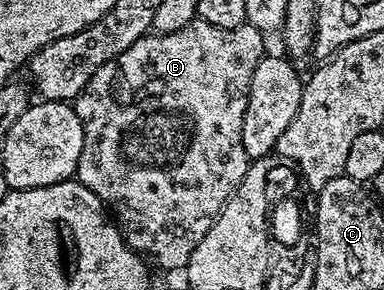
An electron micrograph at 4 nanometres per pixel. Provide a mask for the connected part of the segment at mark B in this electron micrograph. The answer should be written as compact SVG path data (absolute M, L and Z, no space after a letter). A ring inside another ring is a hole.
M197 19L191 21L186 27L182 27L182 31L153 32L151 35L145 35L142 39L138 39L138 43L126 47L122 55L102 63L102 67L94 71L90 83L86 83L86 87L74 102L84 136L82 155L78 159L78 167L74 174L75 180L90 191L94 191L96 198L104 202L105 206L111 210L118 222L120 232L124 235L125 243L145 258L156 257L157 263L164 269L183 270L187 266L194 247L198 247L206 231L210 231L214 219L220 214L222 207L238 187L238 183L242 183L248 170L250 158L242 147L242 119L246 115L248 88L250 79L254 79L254 67L258 67L260 58L266 53L264 37L256 29L259 28L252 23L245 23L233 29L223 29Z

